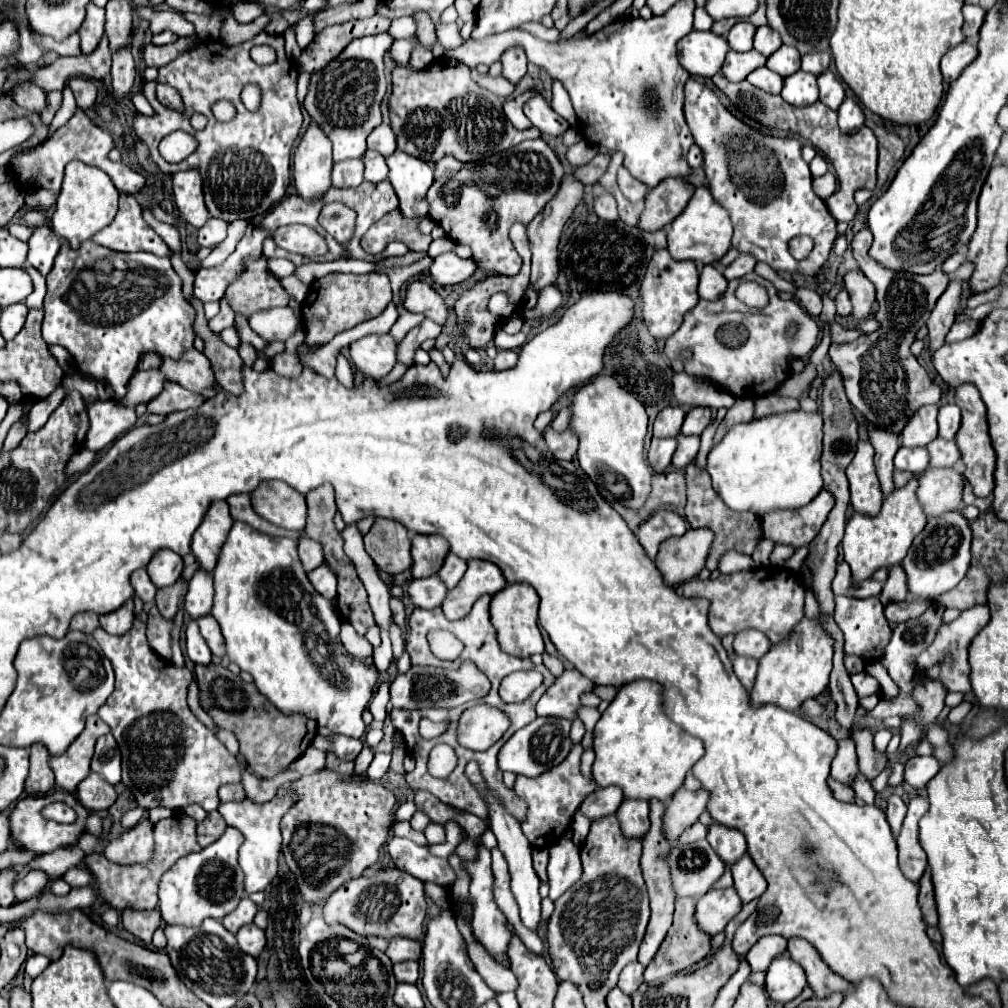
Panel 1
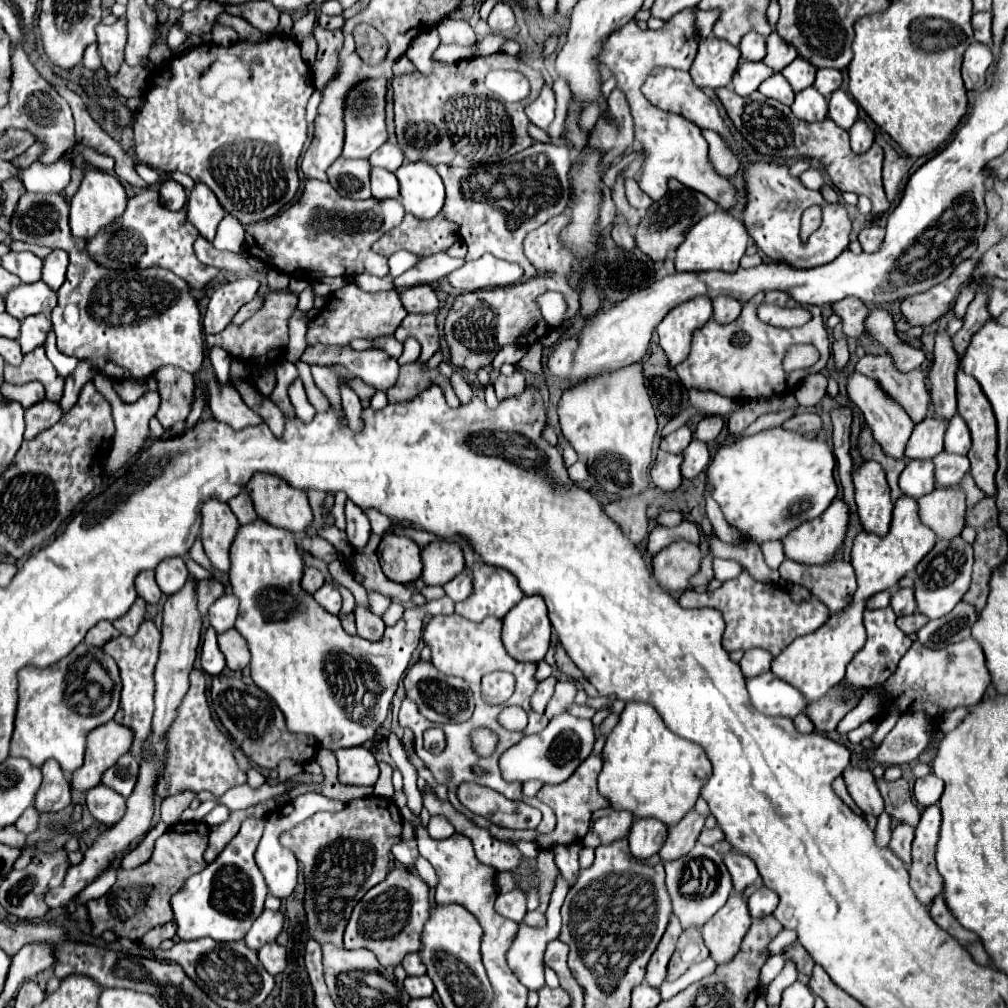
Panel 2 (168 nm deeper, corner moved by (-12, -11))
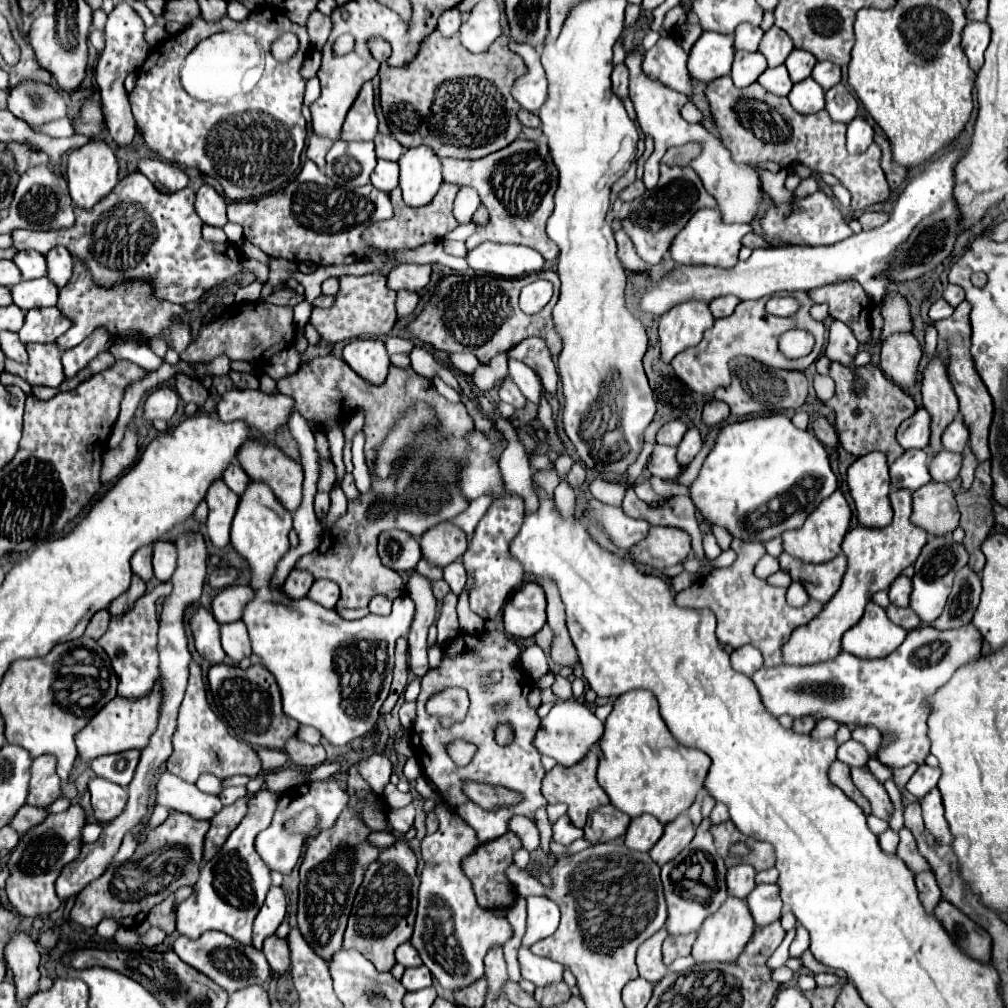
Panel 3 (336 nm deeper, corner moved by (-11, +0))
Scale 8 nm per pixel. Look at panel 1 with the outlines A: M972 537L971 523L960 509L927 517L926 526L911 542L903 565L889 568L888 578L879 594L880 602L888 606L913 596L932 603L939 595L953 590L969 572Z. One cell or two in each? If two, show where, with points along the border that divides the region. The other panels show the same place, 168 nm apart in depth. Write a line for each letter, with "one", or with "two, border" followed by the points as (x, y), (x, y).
A: two, border (903, 565), (907, 590), (910, 595)

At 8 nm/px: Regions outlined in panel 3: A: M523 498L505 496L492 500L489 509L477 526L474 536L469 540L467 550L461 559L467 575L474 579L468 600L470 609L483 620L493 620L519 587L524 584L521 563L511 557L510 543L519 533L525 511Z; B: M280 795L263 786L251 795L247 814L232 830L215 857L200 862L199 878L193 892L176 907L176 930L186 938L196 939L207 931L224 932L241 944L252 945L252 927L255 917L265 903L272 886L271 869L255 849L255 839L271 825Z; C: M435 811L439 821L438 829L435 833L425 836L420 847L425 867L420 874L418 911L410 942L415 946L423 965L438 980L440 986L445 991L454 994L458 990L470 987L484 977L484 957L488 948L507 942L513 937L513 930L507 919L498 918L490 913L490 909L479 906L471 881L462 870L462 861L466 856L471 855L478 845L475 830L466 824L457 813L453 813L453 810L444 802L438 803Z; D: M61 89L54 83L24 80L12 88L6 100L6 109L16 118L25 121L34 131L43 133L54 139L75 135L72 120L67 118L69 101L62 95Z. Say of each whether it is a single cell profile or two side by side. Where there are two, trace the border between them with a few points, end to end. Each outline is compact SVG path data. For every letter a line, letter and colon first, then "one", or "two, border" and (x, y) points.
A: one
B: one
C: one
D: two, border (66, 117), (60, 117), (33, 128)

